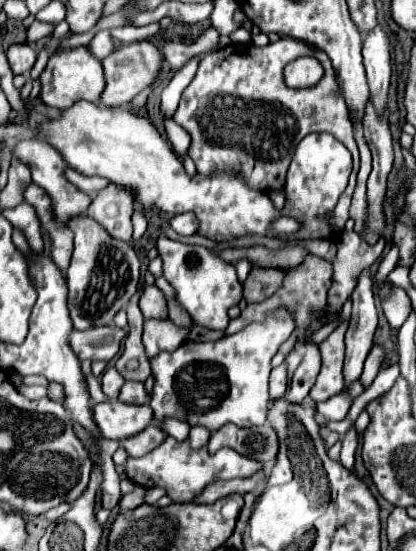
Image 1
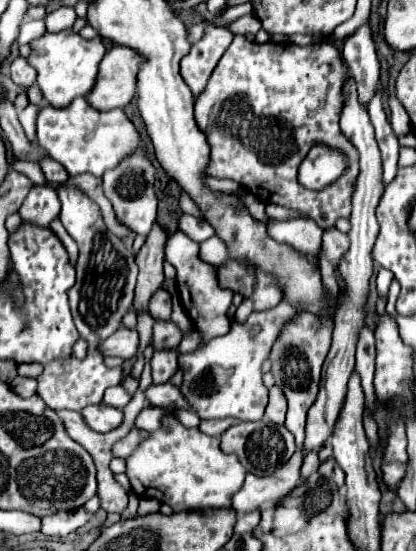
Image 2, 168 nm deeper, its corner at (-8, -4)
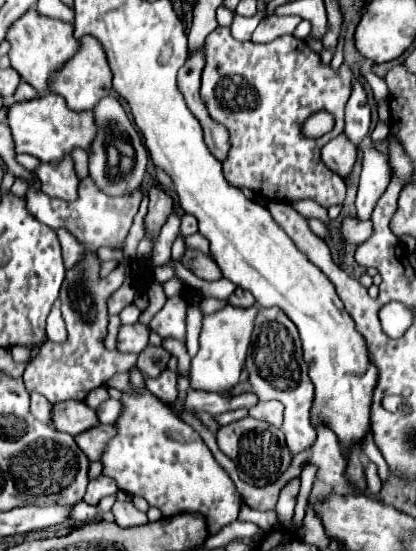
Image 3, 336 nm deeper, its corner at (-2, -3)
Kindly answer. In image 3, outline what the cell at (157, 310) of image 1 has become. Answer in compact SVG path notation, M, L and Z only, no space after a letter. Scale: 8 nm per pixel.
M148 346L148 348L140 354L136 366L138 366L146 376L156 378L156 376L160 376L160 372L166 368L168 360L170 360L170 352L166 352L162 346L158 346L158 348Z

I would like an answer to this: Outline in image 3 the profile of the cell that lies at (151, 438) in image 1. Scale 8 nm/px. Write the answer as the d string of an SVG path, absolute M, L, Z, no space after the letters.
M98 424L90 430L80 432L78 436L74 436L74 440L80 450L88 456L88 460L94 462L102 454L102 448L106 446L106 440L110 440L110 436L114 436L114 428L110 424Z

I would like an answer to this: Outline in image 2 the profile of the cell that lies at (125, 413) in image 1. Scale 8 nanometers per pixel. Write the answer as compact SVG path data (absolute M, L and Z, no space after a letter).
M104 403L90 405L88 409L82 409L82 413L84 413L84 419L88 421L88 425L100 433L108 433L124 421L124 413L120 409L108 407Z

